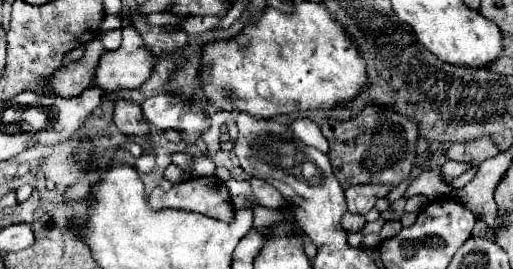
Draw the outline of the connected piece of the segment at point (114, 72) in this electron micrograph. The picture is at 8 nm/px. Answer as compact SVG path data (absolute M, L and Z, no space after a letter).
M123 28L123 42L117 50L107 50L99 58L97 72L95 72L95 84L103 88L105 92L117 92L121 88L139 88L149 74L153 72L153 56L149 48L145 46L143 38L135 28Z

